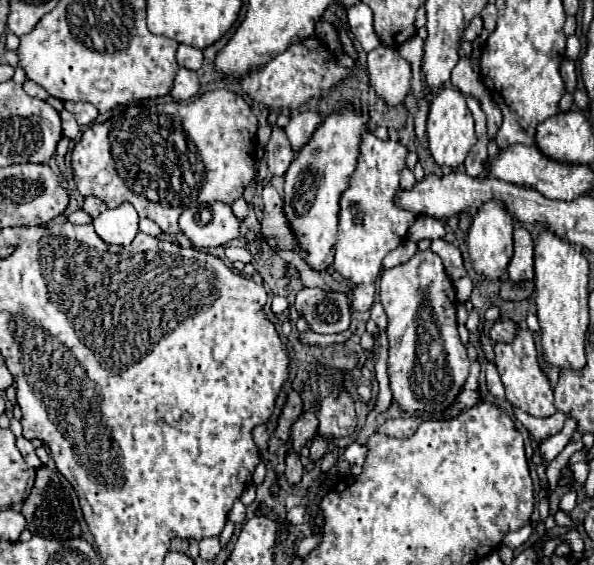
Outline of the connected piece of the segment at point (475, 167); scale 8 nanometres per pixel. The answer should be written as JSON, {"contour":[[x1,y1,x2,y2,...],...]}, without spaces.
{"contour":[[467,95,467,105,475,117,475,129,477,129,477,143,475,147,469,151,467,159,465,159,465,171,473,173,473,177,477,177,477,173,483,171,483,163,487,157,487,127,485,127,485,113,479,105,479,101,471,95]]}

